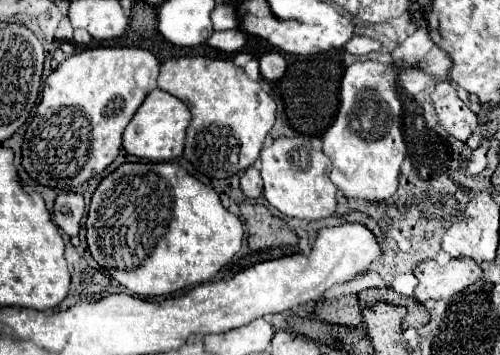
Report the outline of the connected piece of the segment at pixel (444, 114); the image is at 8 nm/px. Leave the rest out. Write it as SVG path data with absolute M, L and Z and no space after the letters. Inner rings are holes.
M439 82L431 92L431 100L439 118L439 126L453 138L465 142L471 132L479 126L477 116L459 100L451 82Z

